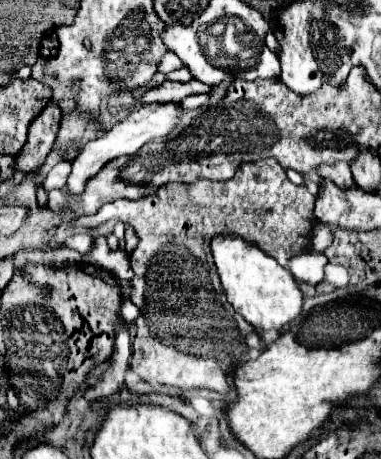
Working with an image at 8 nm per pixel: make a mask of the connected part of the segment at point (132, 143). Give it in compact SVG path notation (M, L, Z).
M170 101L170 103L150 103L150 105L142 105L140 109L134 109L126 119L118 121L110 129L108 135L86 143L86 147L80 151L80 155L72 163L72 171L70 171L70 177L68 177L68 183L66 183L68 193L82 193L86 181L90 177L94 177L98 173L98 169L102 169L102 165L106 165L108 161L112 161L116 157L124 157L124 155L136 155L138 149L144 143L168 137L176 129L178 121L182 119L182 113L184 113L184 109L174 101Z

